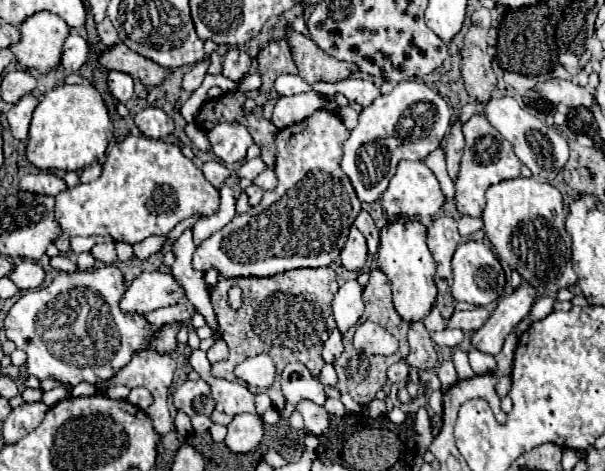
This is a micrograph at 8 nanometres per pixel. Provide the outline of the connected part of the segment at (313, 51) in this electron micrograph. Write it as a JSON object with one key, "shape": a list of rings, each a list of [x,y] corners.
{"shape":[[[292,26],[286,28],[286,42],[288,42],[292,58],[298,66],[298,76],[310,86],[320,80],[340,82],[340,80],[348,78],[352,72],[356,72],[356,66],[328,56],[326,52],[322,52],[316,46],[316,42],[312,38],[294,32]]]}

